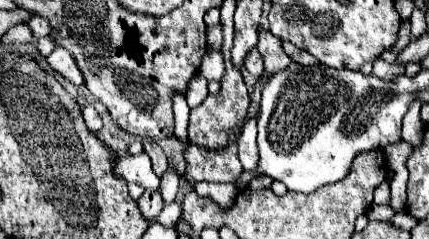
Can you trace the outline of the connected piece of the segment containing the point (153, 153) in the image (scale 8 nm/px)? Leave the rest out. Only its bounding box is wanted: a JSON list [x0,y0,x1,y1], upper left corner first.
[143,139,168,177]

